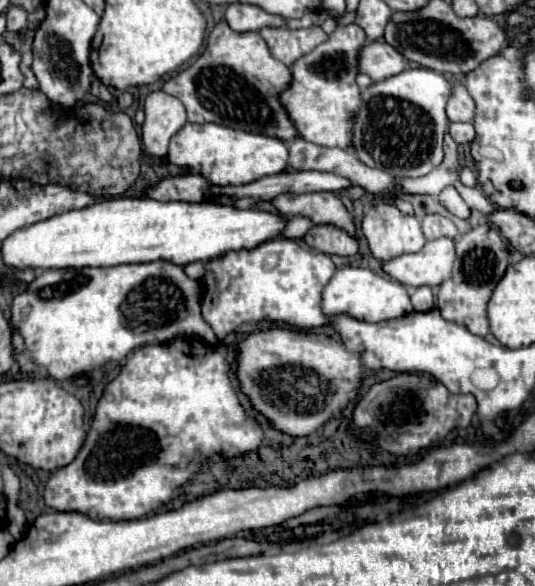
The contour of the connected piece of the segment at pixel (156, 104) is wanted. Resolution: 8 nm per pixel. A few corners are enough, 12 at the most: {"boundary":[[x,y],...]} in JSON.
{"boundary":[[161,90],[145,100],[145,152],[165,156],[187,114]]}

